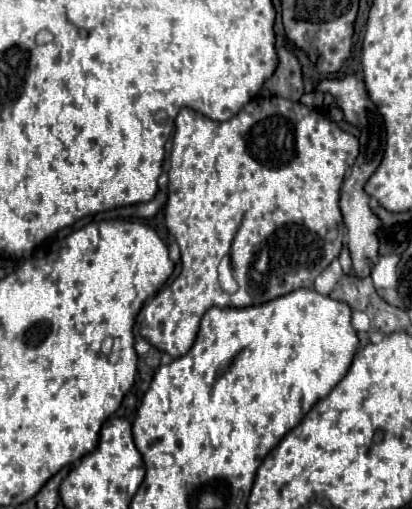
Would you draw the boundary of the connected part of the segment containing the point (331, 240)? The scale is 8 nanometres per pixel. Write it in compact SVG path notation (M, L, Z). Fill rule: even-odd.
M258 96L226 122L216 122L192 108L182 108L176 116L166 202L166 226L180 246L182 272L142 306L136 316L138 334L158 350L180 358L192 348L200 318L208 308L260 306L262 302L290 294L290 290L298 290L298 286L314 286L318 274L342 250L344 220L338 198L344 174L356 156L356 136L344 132L314 108L288 98Z

